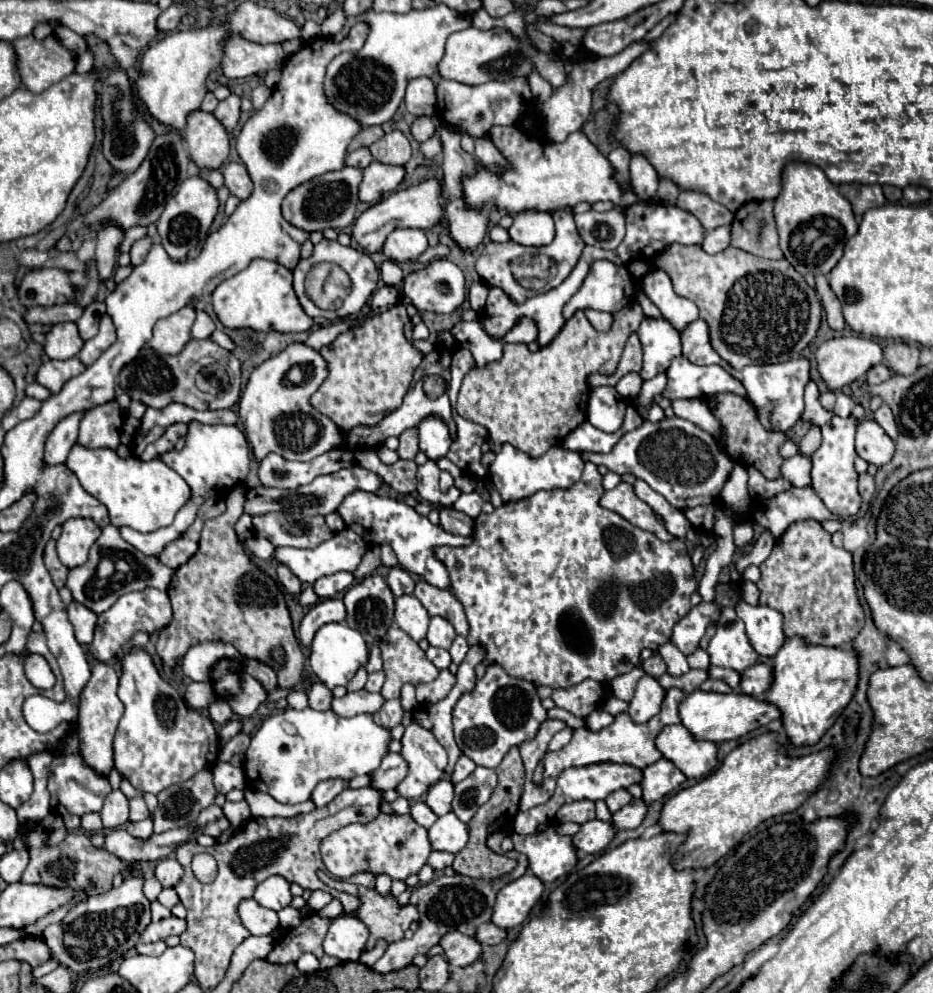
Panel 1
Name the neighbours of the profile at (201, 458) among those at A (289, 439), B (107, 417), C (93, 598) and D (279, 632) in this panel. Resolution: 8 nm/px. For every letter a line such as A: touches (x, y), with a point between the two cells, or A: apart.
A: touches (245, 437)
B: apart
C: touches (133, 546)
D: touches (233, 488)

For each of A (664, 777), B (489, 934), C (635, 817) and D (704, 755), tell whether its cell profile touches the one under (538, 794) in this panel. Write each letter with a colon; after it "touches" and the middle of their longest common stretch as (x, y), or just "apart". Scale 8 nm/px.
A: touches (652, 763)
B: apart
C: apart
D: touches (658, 733)

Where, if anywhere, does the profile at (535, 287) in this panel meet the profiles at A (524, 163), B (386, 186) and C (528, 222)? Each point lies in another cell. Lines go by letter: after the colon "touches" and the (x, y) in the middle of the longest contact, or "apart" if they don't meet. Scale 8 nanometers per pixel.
A: touches (561, 208)
B: apart
C: touches (538, 246)

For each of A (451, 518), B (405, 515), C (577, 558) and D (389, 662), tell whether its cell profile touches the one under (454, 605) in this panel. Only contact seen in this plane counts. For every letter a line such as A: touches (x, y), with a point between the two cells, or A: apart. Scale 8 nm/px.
A: apart
B: touches (432, 584)
C: touches (463, 609)
D: apart

